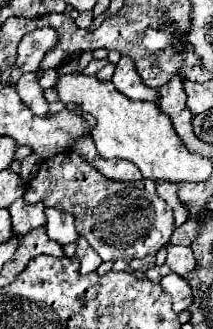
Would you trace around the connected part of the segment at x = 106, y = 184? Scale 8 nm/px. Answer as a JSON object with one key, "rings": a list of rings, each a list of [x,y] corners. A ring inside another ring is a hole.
{"rings":[[[63,152],[55,158],[43,160],[37,176],[25,186],[25,202],[43,202],[47,208],[71,212],[77,218],[79,232],[89,240],[103,260],[133,260],[157,254],[159,248],[169,244],[175,228],[171,208],[157,196],[155,182],[113,182],[103,178],[85,158],[75,152]]]}

